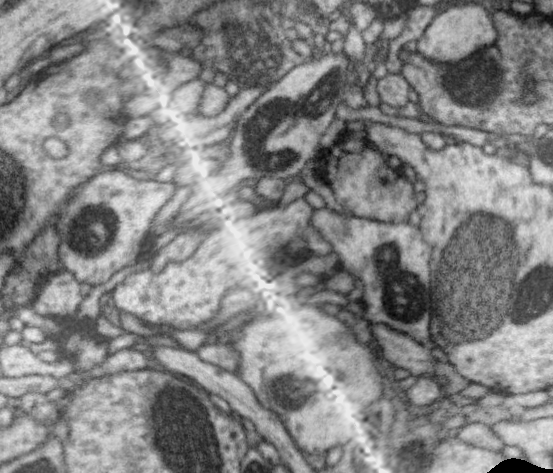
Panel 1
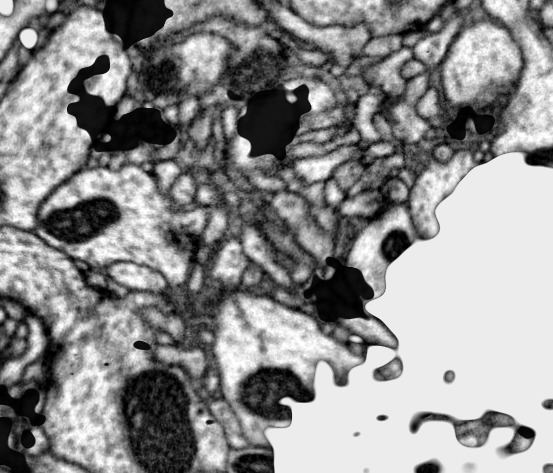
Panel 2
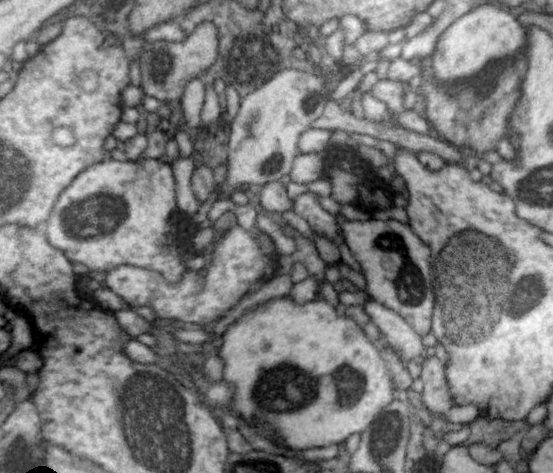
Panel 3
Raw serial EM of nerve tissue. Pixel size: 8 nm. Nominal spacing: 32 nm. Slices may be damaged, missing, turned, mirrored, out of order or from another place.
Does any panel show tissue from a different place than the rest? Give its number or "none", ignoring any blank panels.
none

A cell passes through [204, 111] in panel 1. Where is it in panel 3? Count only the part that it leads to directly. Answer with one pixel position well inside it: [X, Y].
[210, 113]

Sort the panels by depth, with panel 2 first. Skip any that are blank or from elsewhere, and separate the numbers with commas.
2, 3, 1

